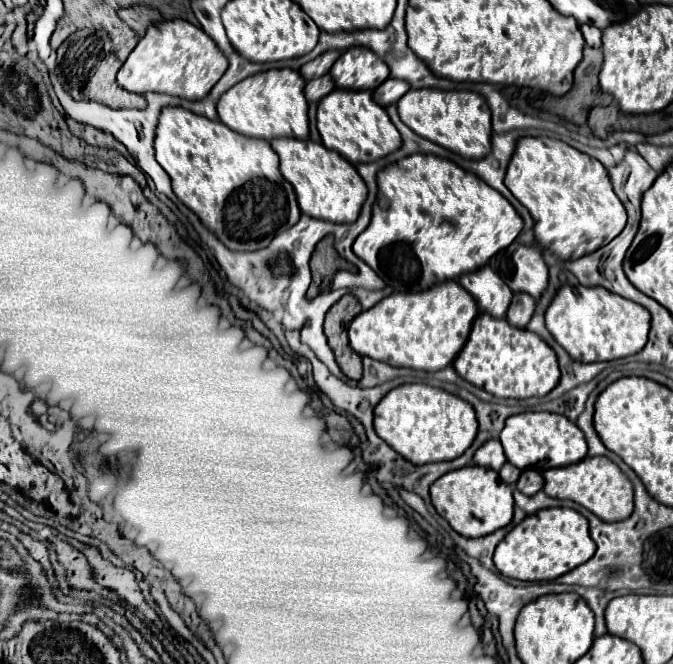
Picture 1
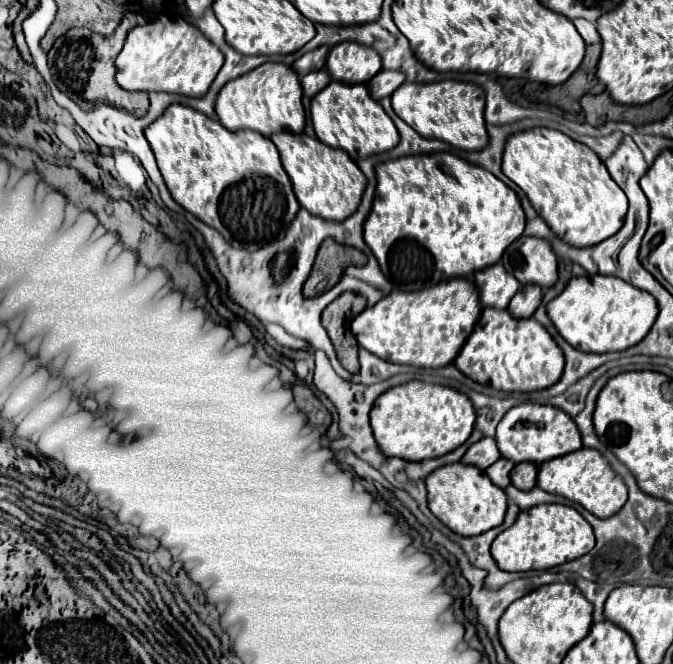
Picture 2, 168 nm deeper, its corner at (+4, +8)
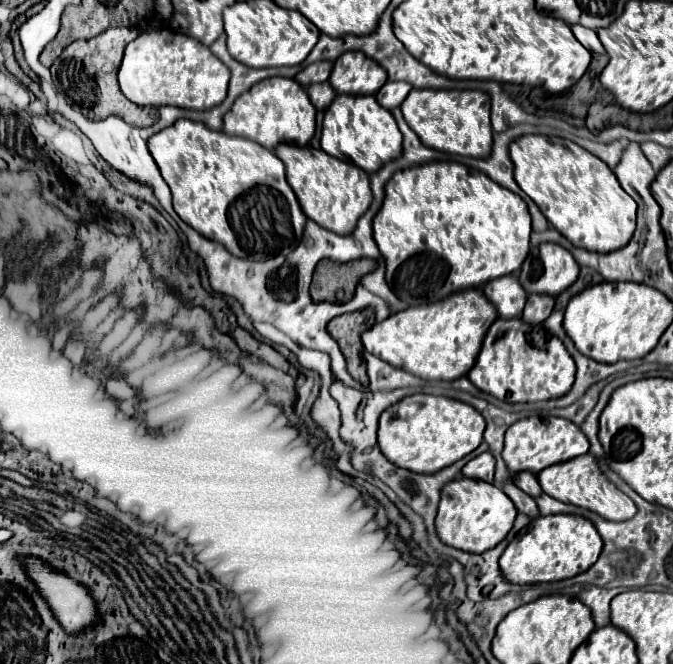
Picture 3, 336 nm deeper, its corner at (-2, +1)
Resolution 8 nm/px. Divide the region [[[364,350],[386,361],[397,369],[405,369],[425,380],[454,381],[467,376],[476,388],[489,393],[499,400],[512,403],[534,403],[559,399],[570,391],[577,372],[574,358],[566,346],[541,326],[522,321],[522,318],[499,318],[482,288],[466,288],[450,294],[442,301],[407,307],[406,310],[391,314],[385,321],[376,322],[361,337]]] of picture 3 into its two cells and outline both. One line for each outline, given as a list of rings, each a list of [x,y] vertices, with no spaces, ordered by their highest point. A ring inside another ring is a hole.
[[[466,288],[450,294],[442,301],[407,307],[406,310],[391,314],[385,321],[376,322],[371,329],[367,329],[361,341],[364,350],[368,353],[372,353],[397,369],[405,369],[415,377],[425,380],[454,381],[467,376],[470,369],[474,367],[488,328],[496,319],[499,319],[499,315],[491,301],[487,300],[482,288]]]
[[[499,318],[488,328],[476,363],[467,379],[476,388],[499,400],[512,403],[534,403],[559,399],[570,391],[577,372],[574,358],[566,346],[541,326],[522,321],[522,318]]]

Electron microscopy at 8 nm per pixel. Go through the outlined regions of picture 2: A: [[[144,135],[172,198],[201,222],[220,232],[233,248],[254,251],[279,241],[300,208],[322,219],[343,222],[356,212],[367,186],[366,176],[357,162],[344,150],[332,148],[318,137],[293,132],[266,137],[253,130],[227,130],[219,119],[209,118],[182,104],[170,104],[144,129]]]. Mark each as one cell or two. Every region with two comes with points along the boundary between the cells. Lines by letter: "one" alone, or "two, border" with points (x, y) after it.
A: two, border (270, 137), (269, 140), (278, 152), (280, 163), (290, 180), (293, 194), (301, 207)

